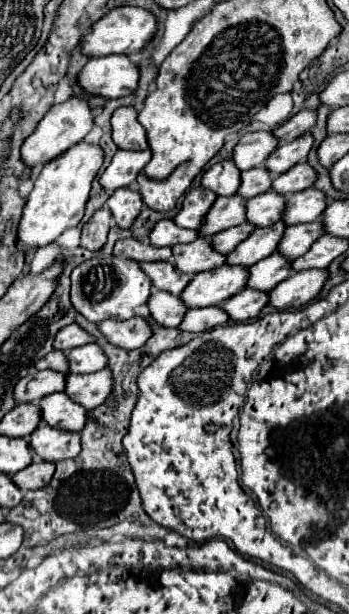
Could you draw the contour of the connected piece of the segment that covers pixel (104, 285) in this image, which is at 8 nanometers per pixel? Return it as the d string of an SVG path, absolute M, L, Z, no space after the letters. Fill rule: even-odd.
M94 257L84 261L72 271L72 291L70 299L74 309L84 315L92 323L100 323L102 319L132 319L134 309L148 301L152 291L150 277L142 271L138 261L122 259L122 257Z

